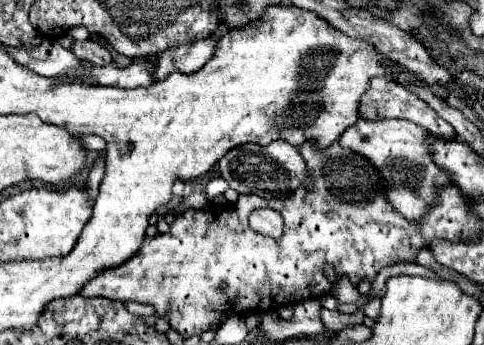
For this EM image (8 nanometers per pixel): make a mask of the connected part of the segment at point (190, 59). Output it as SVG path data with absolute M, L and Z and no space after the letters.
M208 37L208 39L194 41L192 45L166 49L156 57L160 59L160 69L156 69L156 79L164 79L168 77L168 73L174 73L174 71L194 73L208 61L208 57L212 57L214 45L216 45L216 39Z

